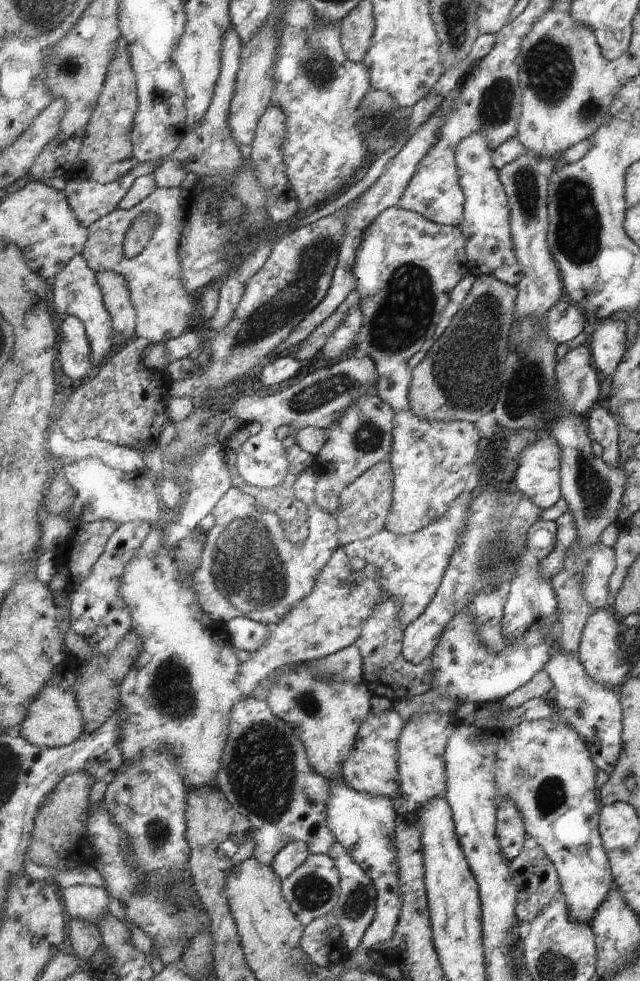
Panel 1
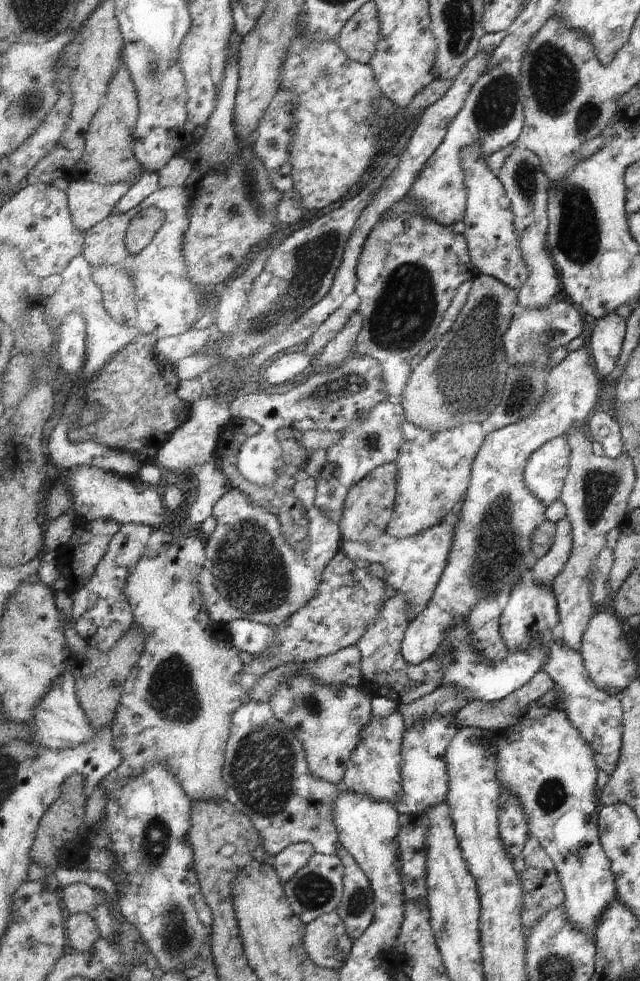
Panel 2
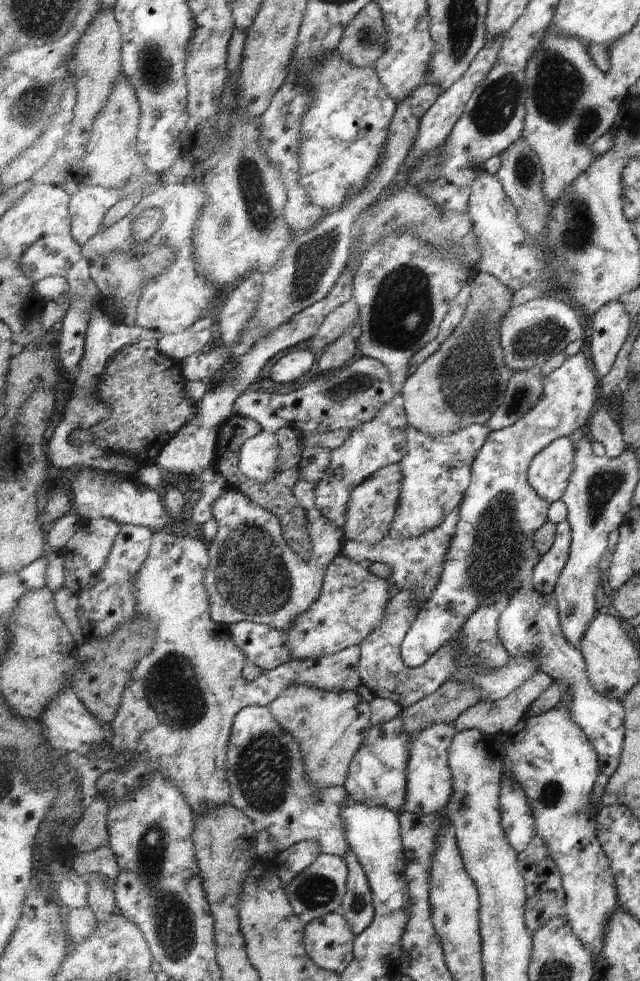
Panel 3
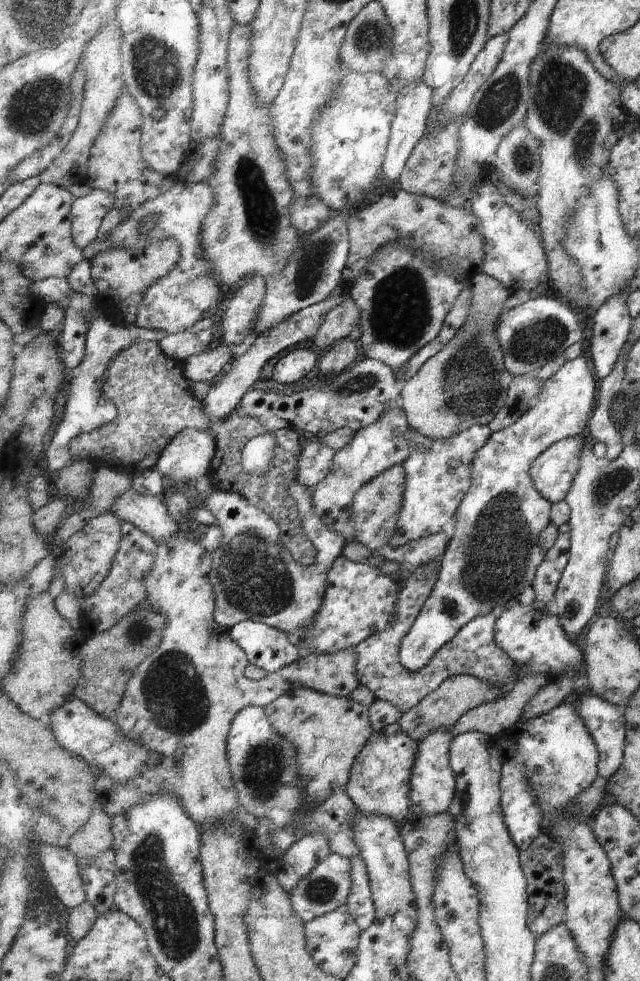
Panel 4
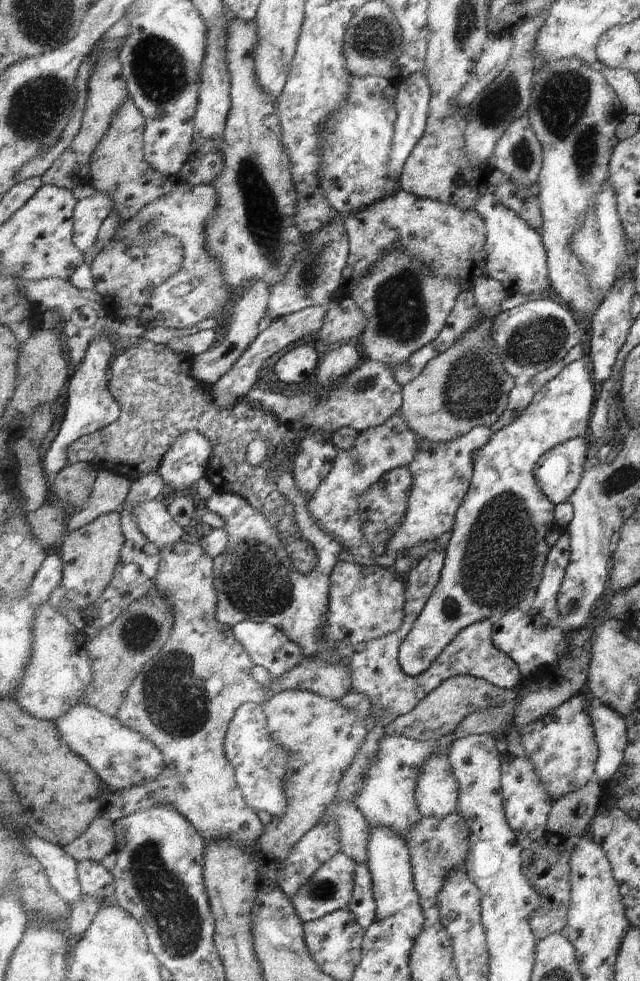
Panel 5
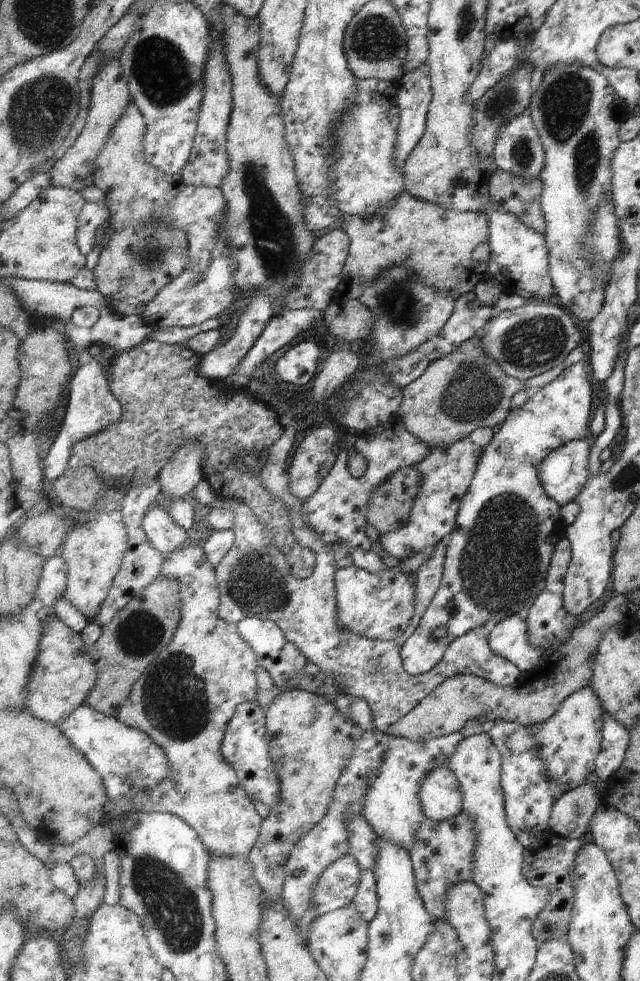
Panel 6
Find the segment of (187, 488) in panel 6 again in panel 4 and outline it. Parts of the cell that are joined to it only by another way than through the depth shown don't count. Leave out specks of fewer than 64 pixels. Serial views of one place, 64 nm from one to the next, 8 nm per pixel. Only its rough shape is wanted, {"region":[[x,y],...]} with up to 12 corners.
{"region":[[187,429],[165,448],[158,469],[173,482],[209,475],[217,443]]}

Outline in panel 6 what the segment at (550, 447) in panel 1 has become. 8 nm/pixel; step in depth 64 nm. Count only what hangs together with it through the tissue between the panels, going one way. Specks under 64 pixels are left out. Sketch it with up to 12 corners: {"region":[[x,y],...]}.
{"region":[[581,439],[541,463],[541,482],[561,506],[588,483],[590,446]]}

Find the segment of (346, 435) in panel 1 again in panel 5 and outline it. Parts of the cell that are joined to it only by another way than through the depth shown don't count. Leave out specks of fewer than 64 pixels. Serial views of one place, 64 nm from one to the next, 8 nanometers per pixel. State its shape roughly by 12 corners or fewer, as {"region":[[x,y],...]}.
{"region":[[401,414],[359,433],[310,496],[354,562],[375,565],[360,501],[420,454]]}

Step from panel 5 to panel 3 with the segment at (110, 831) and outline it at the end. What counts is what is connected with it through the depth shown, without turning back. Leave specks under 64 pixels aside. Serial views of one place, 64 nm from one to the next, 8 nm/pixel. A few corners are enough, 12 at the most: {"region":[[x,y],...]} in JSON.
{"region":[[87,803],[69,843],[93,852],[109,842],[109,803]]}

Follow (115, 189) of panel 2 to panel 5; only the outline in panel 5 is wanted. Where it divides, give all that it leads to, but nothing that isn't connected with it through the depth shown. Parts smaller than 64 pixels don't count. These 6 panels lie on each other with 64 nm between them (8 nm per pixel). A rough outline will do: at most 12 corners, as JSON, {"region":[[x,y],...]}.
{"region":[[102,191],[76,204],[74,240],[82,253],[97,242],[114,202]]}

